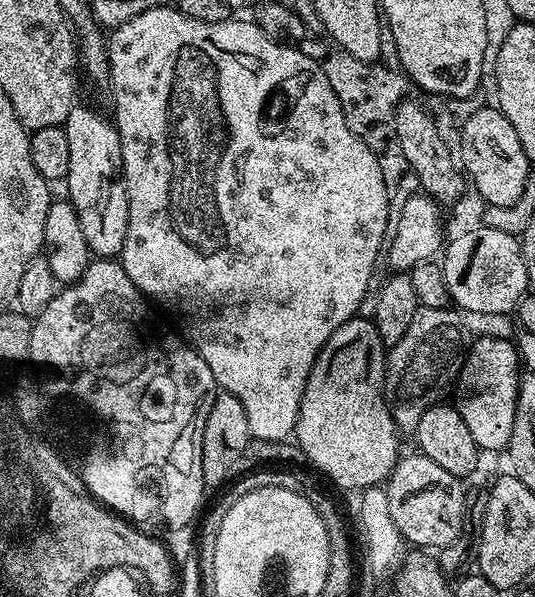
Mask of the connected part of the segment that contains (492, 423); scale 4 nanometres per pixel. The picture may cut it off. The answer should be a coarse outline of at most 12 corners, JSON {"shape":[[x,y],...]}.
{"shape":[[480,337],[456,382],[479,450],[505,450],[516,415],[513,340]]}

